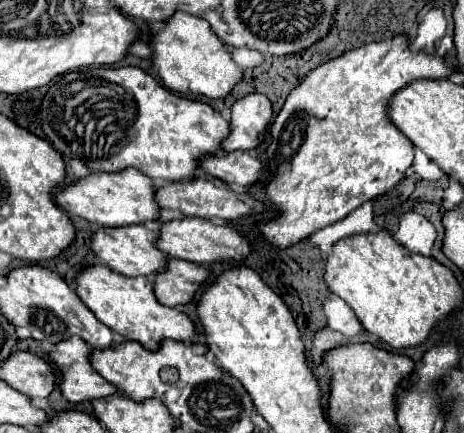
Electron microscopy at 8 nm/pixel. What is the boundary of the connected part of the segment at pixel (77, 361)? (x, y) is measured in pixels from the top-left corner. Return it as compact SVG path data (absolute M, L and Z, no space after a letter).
M72 336L66 342L54 344L54 348L56 350L50 354L50 360L56 364L54 368L64 376L60 382L60 390L66 400L80 404L118 392L114 384L104 380L92 368L92 346L88 346L82 338Z

